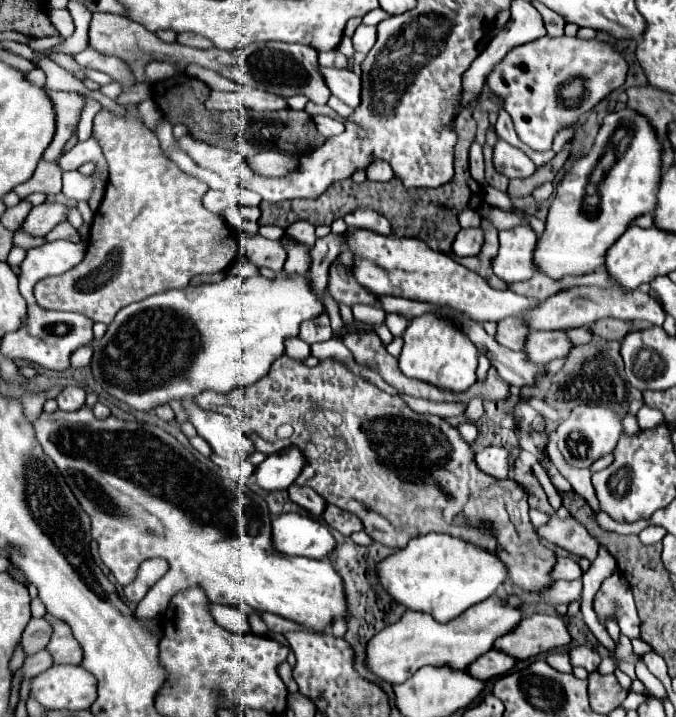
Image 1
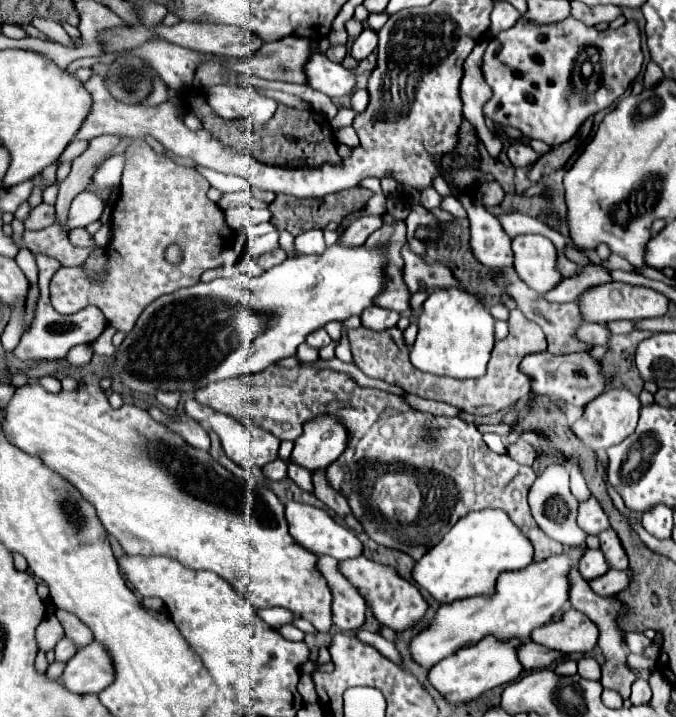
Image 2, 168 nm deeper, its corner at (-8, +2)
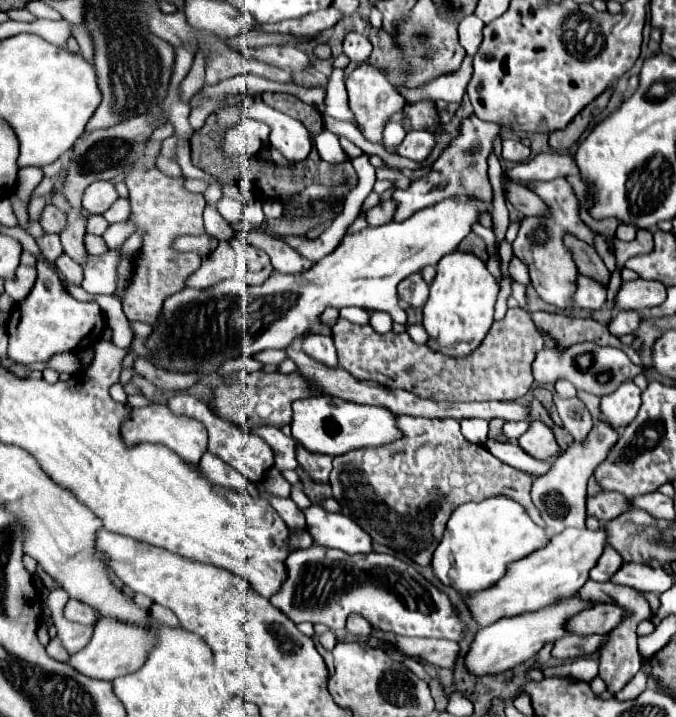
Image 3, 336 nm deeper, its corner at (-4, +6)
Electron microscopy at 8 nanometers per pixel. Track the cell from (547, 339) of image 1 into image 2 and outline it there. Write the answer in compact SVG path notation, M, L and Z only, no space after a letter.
M583 324L583 328L579 330L579 340L587 340L589 344L595 344L595 346L603 346L607 344L611 338L611 332L607 328L607 324Z

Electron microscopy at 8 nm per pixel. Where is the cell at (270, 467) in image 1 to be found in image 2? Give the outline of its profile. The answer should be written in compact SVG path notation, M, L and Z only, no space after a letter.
M321 414L303 424L303 434L297 438L291 460L303 464L311 472L327 468L335 462L349 444L349 432L337 416Z

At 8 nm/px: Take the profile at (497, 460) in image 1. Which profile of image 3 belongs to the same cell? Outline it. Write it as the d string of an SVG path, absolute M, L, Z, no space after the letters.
M539 420L531 422L529 430L517 440L517 444L537 460L549 460L559 452L553 432Z

